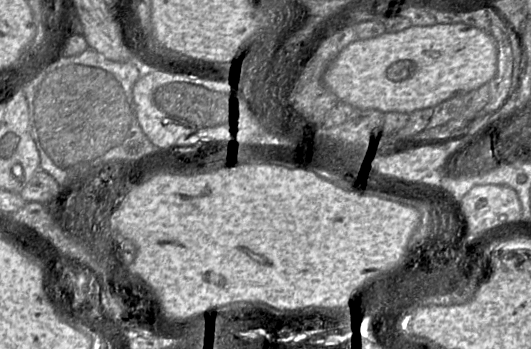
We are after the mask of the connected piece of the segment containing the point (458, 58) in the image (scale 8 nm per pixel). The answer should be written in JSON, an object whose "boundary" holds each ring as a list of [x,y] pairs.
{"boundary":[[[464,23],[411,26],[395,33],[357,40],[346,46],[324,73],[325,86],[341,101],[358,109],[411,113],[435,106],[489,82],[497,71],[497,48],[487,32]]]}

